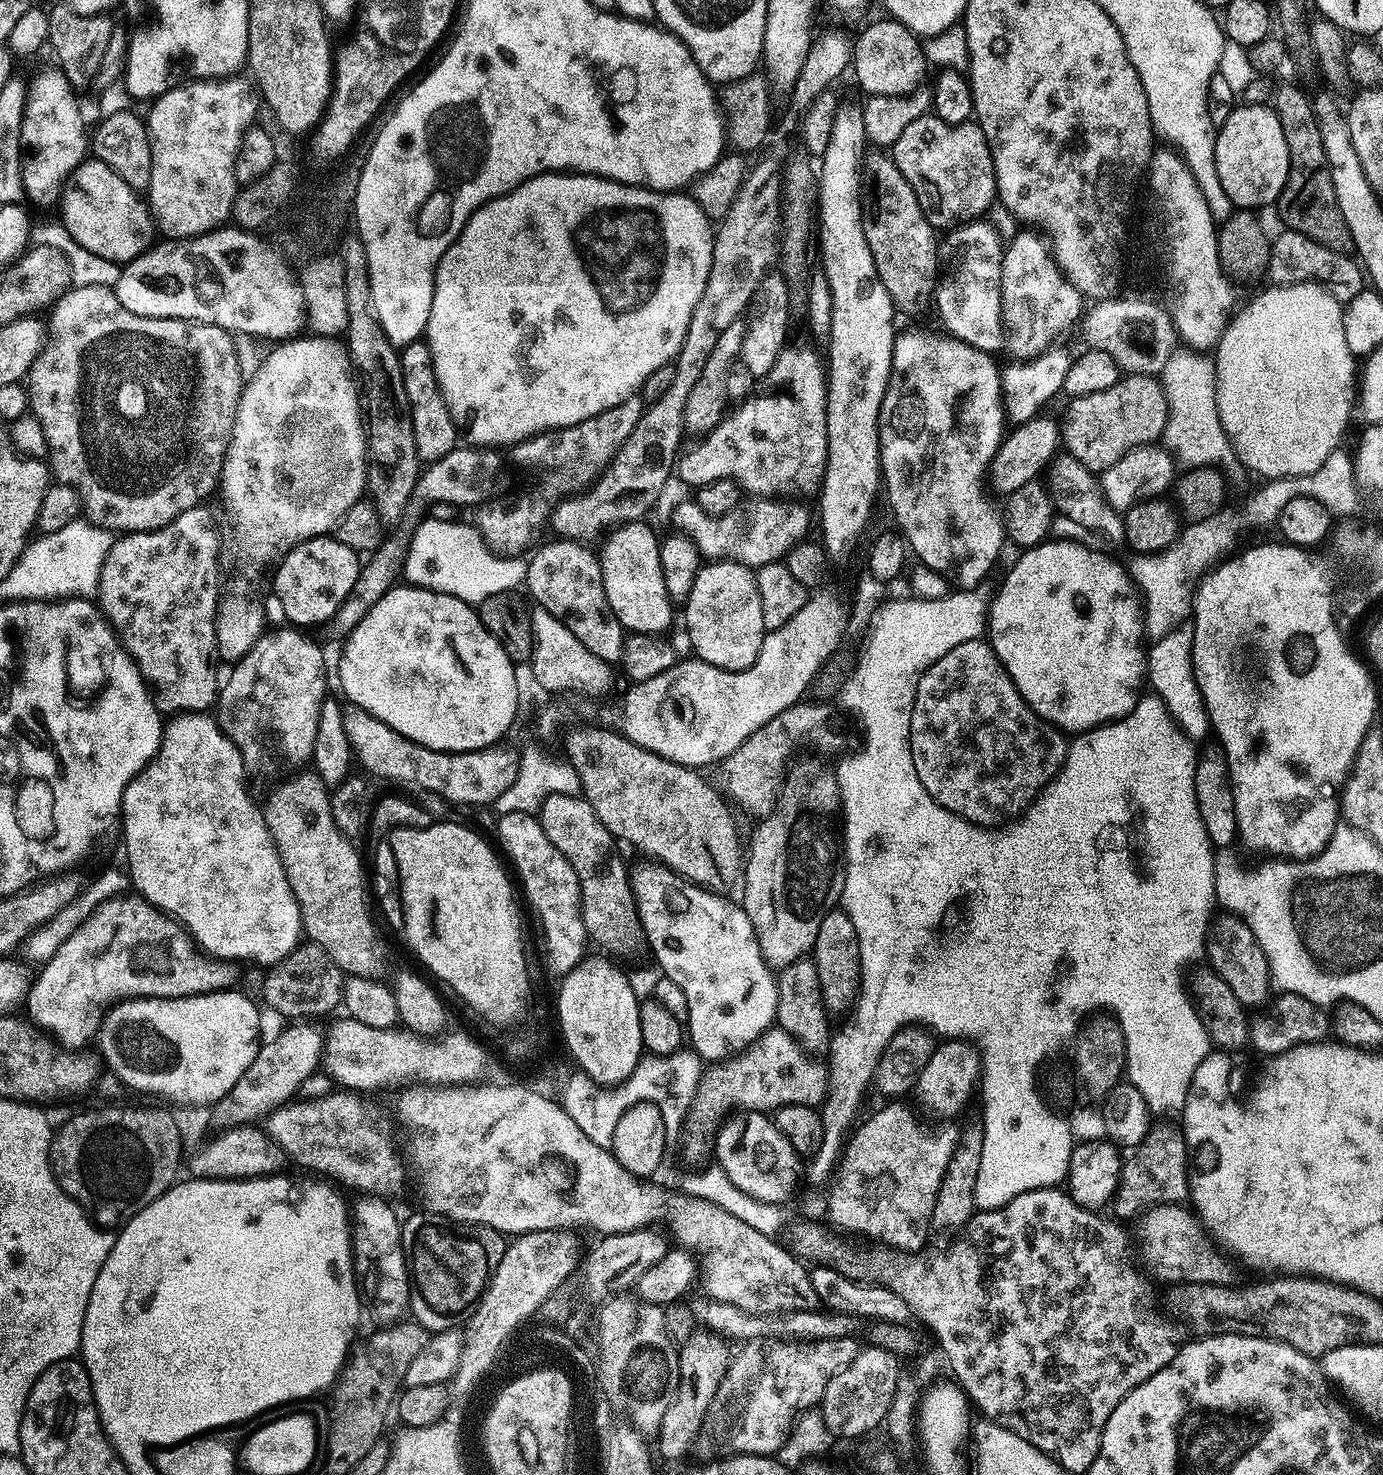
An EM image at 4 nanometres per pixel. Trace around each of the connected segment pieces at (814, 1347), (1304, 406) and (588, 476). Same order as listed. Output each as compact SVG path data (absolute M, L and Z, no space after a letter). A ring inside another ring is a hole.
M765 1334L759 1340L749 1340L743 1345L744 1348L740 1353L731 1357L726 1374L722 1378L722 1382L718 1386L718 1394L714 1394L714 1402L710 1402L706 1418L702 1422L702 1430L700 1437L696 1439L695 1447L700 1448L700 1452L704 1456L712 1456L710 1458L731 1458L733 1456L759 1456L761 1458L771 1457L773 1454L779 1453L779 1450L787 1443L789 1436L792 1435L794 1425L797 1423L801 1414L807 1413L809 1410L815 1409L821 1403L827 1384L832 1378L843 1371L844 1368L850 1366L853 1362L857 1351L858 1344L853 1337L846 1338L830 1338L829 1340L797 1340L795 1338L781 1338L779 1335Z
M1278 284L1275 286L1268 286L1265 292L1260 292L1240 313L1237 311L1235 315L1228 321L1228 325L1224 327L1224 332L1220 336L1220 343L1214 348L1214 359L1216 361L1216 405L1218 406L1218 418L1222 422L1222 430L1226 430L1226 438L1230 442L1230 446L1234 450L1234 454L1239 458L1241 465L1246 469L1249 468L1252 472L1257 472L1261 478L1268 480L1286 479L1289 476L1298 476L1310 474L1312 471L1318 470L1322 466L1322 462L1329 458L1332 451L1339 449L1342 442L1340 439L1344 436L1344 431L1348 428L1348 419L1354 416L1354 405L1358 400L1358 360L1353 356L1350 346L1346 346L1346 336L1342 330L1342 318L1344 317L1344 309L1341 301L1323 284Z
M634 395L594 418L586 418L586 422L558 428L555 432L542 432L515 445L511 449L512 460L518 467L529 468L536 475L536 489L529 496L514 497L509 504L493 499L479 505L478 531L484 545L497 556L523 557L537 543L536 535L543 530L544 523L549 523L558 502L572 492L571 488L577 484L577 489L587 489L607 468L626 438L630 438L630 430L638 426L638 418L645 407L645 401L639 395Z

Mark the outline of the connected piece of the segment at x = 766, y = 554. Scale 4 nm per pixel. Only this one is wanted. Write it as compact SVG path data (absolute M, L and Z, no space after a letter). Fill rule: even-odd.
M688 498L672 512L672 524L676 527L673 529L679 535L689 536L705 561L733 560L755 570L783 561L788 551L809 535L807 512L796 506L783 508L780 504L783 503L770 498L752 498L730 510L730 514L708 516L695 499Z

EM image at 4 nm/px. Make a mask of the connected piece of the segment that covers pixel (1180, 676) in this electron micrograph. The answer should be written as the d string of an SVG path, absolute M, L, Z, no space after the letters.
M1191 622L1170 630L1155 641L1156 644L1146 652L1146 680L1151 691L1160 697L1168 707L1168 712L1193 742L1205 741L1210 734L1208 711L1204 709L1204 699L1196 681L1196 674L1192 669L1192 647L1195 640L1195 627Z

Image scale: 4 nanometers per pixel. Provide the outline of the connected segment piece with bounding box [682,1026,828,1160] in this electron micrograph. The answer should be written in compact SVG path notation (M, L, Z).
M779 1026L767 1028L744 1051L703 1069L682 1129L683 1136L685 1135L684 1156L688 1160L704 1160L707 1156L709 1159L710 1145L718 1131L718 1125L733 1110L772 1114L777 1108L787 1104L820 1106L823 1105L827 1092L827 1067L812 1059Z

